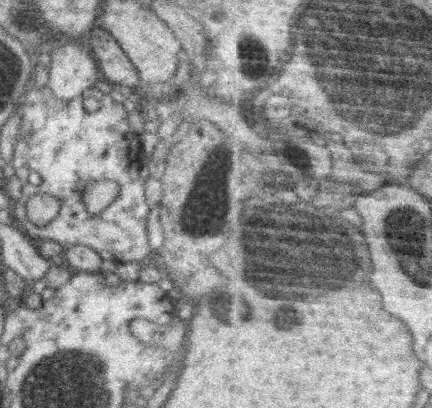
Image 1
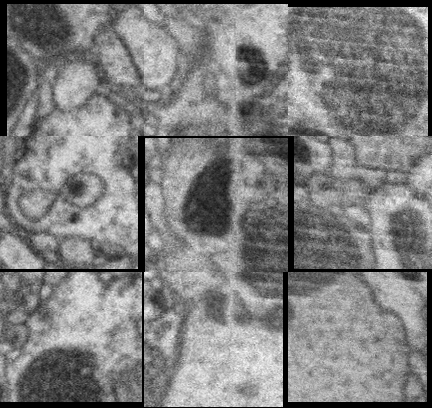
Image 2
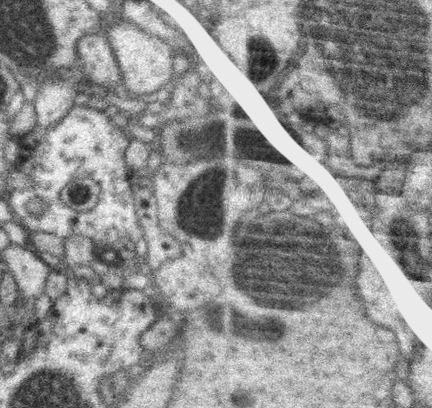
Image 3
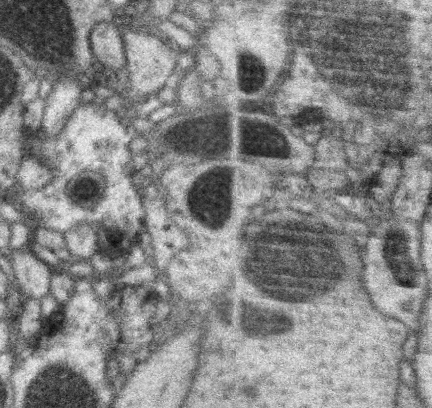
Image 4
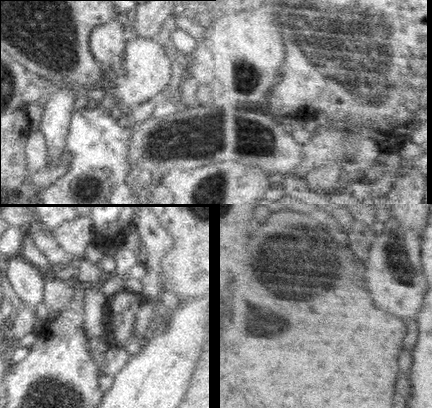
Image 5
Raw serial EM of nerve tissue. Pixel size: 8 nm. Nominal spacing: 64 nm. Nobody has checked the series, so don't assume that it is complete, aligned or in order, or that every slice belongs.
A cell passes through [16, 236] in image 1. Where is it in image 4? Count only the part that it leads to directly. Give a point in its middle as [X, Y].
[33, 276]

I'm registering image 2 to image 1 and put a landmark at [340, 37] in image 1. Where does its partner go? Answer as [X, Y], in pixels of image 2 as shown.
[335, 44]

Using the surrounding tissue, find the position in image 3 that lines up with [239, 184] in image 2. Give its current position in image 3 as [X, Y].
[232, 188]

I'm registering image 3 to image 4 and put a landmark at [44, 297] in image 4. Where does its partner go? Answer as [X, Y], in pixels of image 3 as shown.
[39, 301]

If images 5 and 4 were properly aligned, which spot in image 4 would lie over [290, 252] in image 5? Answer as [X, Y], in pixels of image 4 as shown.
[286, 253]

